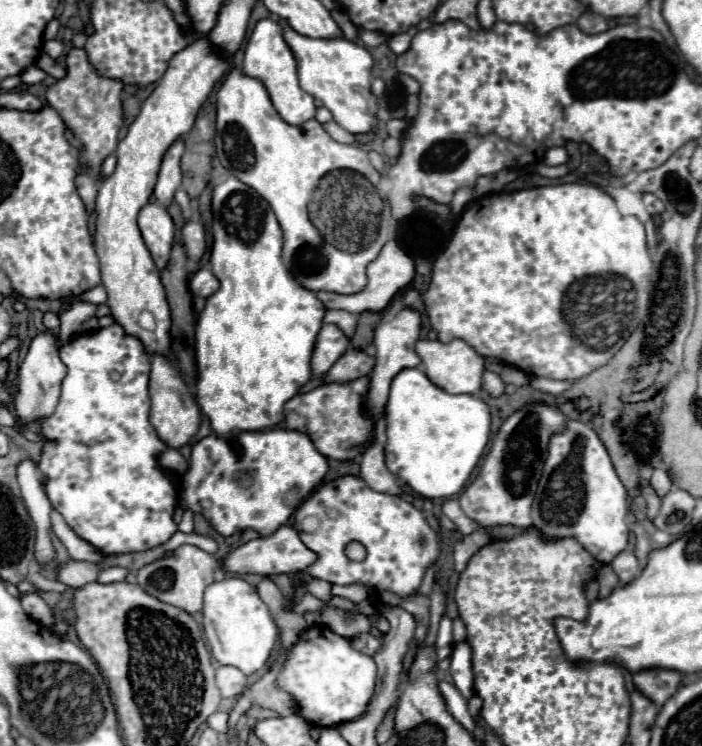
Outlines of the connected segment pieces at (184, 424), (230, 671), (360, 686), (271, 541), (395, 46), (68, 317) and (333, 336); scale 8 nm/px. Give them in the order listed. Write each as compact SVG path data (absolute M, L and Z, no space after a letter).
M160 355L152 357L152 371L150 371L148 391L150 391L150 401L152 401L150 423L156 429L160 441L166 447L174 447L174 449L180 449L186 443L190 443L190 439L196 435L196 431L200 427L202 411L200 411L200 405L196 403L194 395L188 393L186 383L180 379L180 375L174 369L170 359L160 357Z
M218 667L216 671L216 685L222 697L238 697L248 687L248 677L236 667Z
M326 625L308 627L290 649L274 685L292 695L296 713L316 727L336 727L366 711L376 687L376 665L370 655L356 651L350 639Z
M282 525L274 535L270 537L258 537L258 539L252 539L236 549L232 549L222 561L222 569L228 571L228 573L248 573L248 575L262 575L262 577L268 577L268 575L278 575L278 573L286 573L286 575L292 575L292 573L298 573L298 571L304 571L308 569L314 561L318 559L318 555L308 549L302 539L300 539L300 533L296 531L294 525Z
M414 27L414 29L406 31L406 33L400 33L400 35L392 35L392 37L388 39L388 45L390 45L390 49L392 49L396 55L402 55L402 53L406 53L406 51L410 49L412 37L414 37L416 33L418 33L418 29Z
M72 303L68 311L60 313L60 329L58 329L58 343L64 345L66 341L74 339L82 331L82 323L96 315L96 307L92 303Z
M322 325L311 358L312 376L299 393L306 393L323 384L324 373L346 353L350 339L336 325Z

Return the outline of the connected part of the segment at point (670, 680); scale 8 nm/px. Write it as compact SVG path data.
M648 669L640 671L634 675L634 687L648 697L654 705L662 705L666 699L670 699L678 691L680 683L680 673L678 671L668 671L668 669Z

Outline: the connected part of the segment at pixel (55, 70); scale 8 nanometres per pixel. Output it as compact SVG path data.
M46 53L40 55L40 59L36 61L36 67L40 67L42 71L46 71L48 75L52 75L54 79L62 79L62 77L66 75L66 69L60 67L60 65L58 65L50 55L46 55Z

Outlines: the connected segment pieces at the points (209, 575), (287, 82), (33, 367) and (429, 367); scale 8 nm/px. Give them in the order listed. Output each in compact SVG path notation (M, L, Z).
M180 545L170 557L156 559L148 565L144 565L136 577L138 585L152 597L170 603L174 607L184 609L186 613L198 613L202 609L202 595L204 589L214 581L218 571L218 559L214 559L210 553L194 547L194 545Z
M262 19L254 27L254 33L248 39L248 45L244 51L242 71L244 71L244 75L258 79L266 87L266 91L272 99L272 105L276 107L276 111L280 113L280 117L286 123L300 125L300 123L314 119L314 113L316 113L314 99L306 91L300 89L298 73L296 73L296 59L282 37L282 27L274 19Z
M40 333L34 337L28 355L24 357L20 371L18 371L18 383L16 383L16 393L14 393L14 413L20 419L20 423L40 423L42 419L50 417L56 409L58 397L60 397L60 383L66 375L66 365L58 357L58 343L54 335L50 333Z
M422 339L416 343L416 353L422 359L422 371L426 377L446 393L478 393L482 387L484 359L462 339L454 339L450 343L442 343L438 339Z

